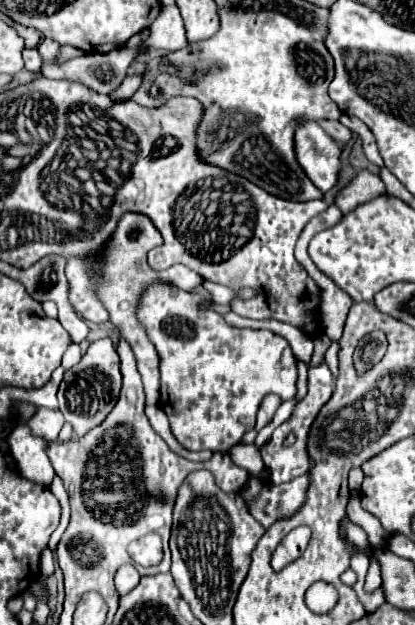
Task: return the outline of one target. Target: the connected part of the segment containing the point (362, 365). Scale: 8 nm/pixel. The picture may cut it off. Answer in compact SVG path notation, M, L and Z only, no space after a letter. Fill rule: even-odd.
M370 332L368 336L364 336L358 346L356 346L356 352L352 356L354 360L354 368L358 374L364 374L368 372L376 362L380 362L386 354L386 336L384 332Z

